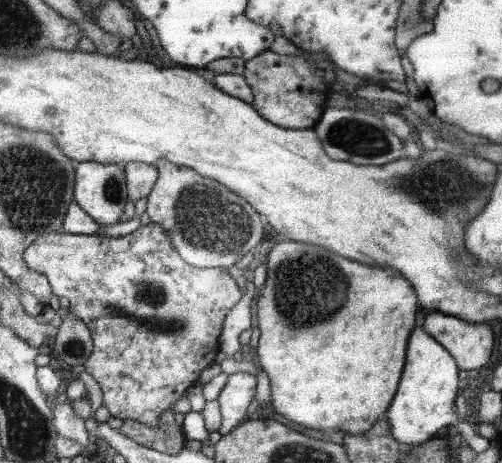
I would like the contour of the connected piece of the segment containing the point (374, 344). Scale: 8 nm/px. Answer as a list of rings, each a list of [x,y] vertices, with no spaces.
[[[293,241],[277,243],[267,255],[265,267],[265,283],[255,302],[253,320],[259,329],[257,360],[270,381],[273,411],[311,429],[338,429],[345,434],[369,430],[384,416],[403,376],[405,345],[417,311],[411,283],[391,267],[367,267],[317,245]]]

